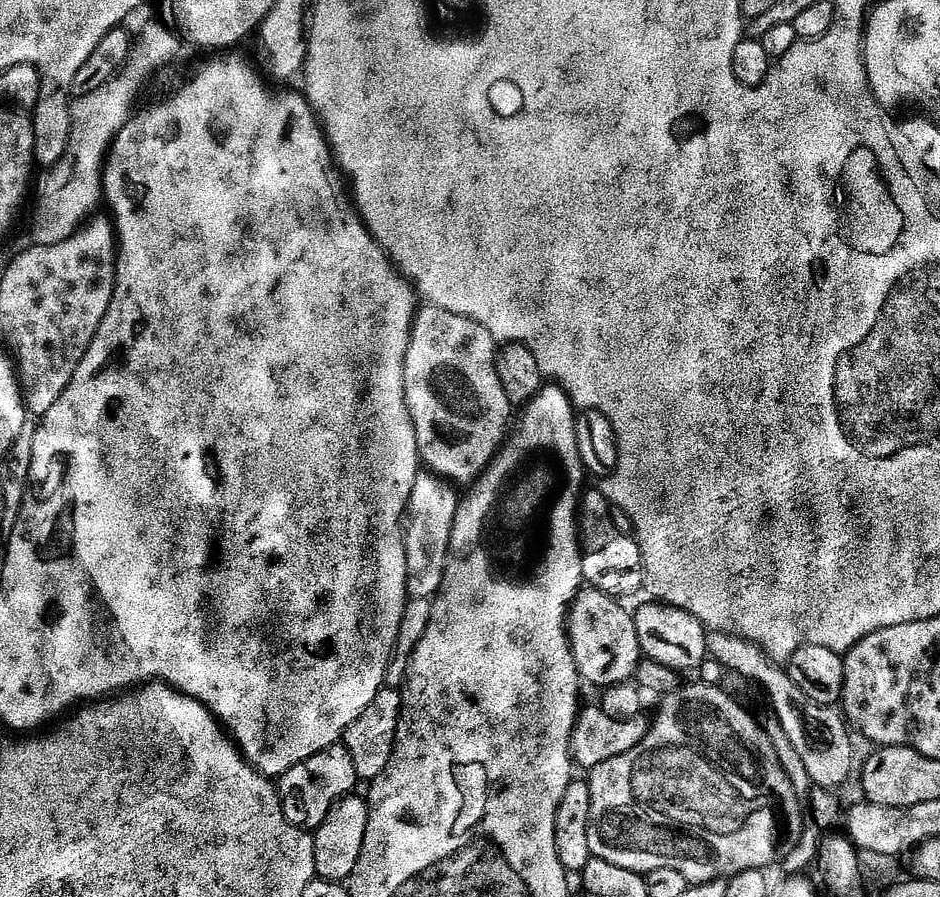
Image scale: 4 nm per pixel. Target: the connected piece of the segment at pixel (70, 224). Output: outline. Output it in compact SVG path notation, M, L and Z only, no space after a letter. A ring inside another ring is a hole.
M116 124L116 128L112 128L112 132L104 132L104 136L100 136L96 128L88 128L88 132L80 132L80 128L76 128L76 136L69 132L68 145L62 156L34 184L36 213L32 216L33 245L57 244L72 236L76 228L96 210L94 208L101 204L106 157L121 130L122 125Z

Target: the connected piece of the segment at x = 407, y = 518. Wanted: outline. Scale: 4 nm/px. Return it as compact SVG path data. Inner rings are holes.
M422 470L417 473L410 490L402 521L402 543L407 554L406 588L411 601L431 599L440 588L452 530L444 484L445 481L431 471Z

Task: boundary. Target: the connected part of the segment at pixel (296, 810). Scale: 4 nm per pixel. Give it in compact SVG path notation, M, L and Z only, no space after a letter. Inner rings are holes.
M343 743L322 750L302 762L298 762L278 780L280 807L284 809L284 818L295 828L314 830L319 827L328 812L333 809L335 800L340 800L352 787L358 784L354 764Z

